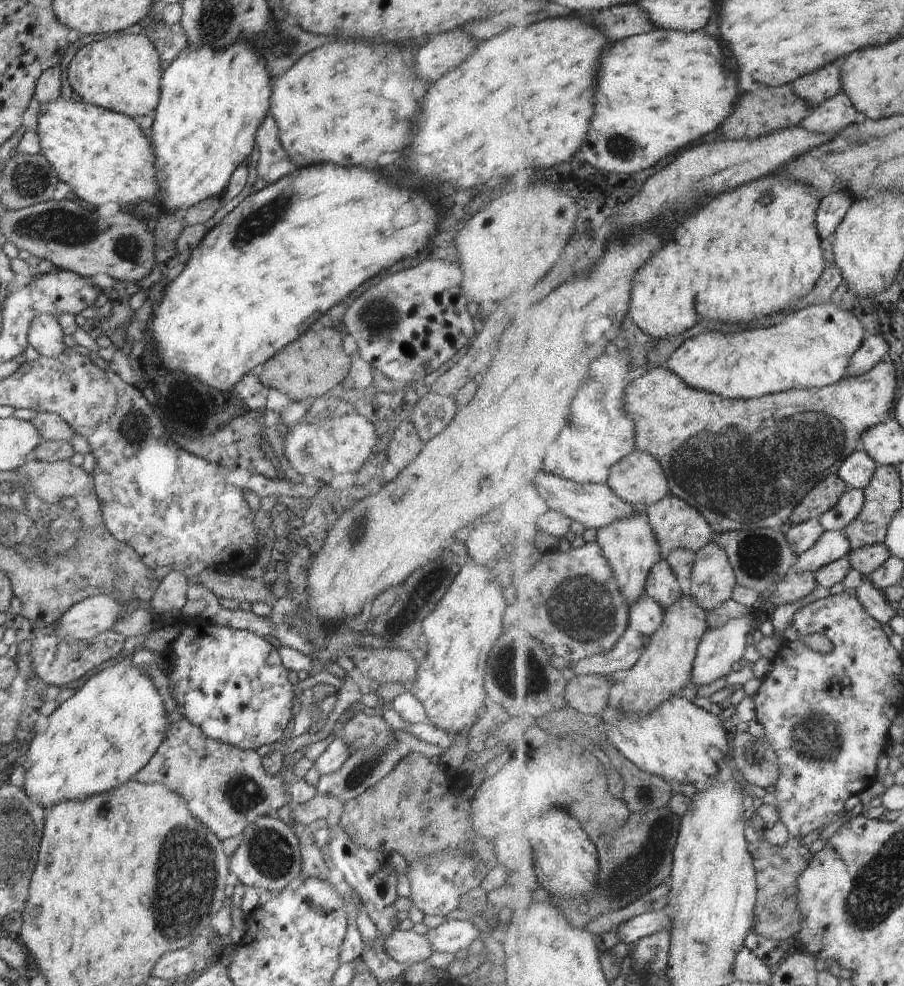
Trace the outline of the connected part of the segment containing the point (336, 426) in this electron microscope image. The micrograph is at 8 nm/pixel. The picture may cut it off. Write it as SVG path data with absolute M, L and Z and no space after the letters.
M346 414L326 419L305 418L289 430L282 452L298 474L311 474L318 481L327 484L337 474L358 473L364 462L372 457L377 439L378 434L373 424L362 415Z

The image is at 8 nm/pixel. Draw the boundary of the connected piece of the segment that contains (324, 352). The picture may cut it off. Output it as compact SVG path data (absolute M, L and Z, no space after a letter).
M330 327L320 331L308 328L300 338L263 363L259 379L268 388L278 389L298 402L322 398L339 388L348 374L351 358L342 347L342 339L341 334Z

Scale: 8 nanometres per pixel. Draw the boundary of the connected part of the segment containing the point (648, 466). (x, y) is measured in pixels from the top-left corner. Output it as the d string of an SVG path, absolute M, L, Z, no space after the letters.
M636 450L613 466L609 485L622 500L649 509L672 494L665 469L657 456Z

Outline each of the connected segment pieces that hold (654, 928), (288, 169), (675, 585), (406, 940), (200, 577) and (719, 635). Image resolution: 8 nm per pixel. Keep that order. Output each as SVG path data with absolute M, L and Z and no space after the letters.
M664 909L634 917L619 925L616 931L621 935L622 941L634 944L634 942L639 942L643 938L664 929L671 932L672 927L671 915Z
M268 114L257 127L255 144L260 148L257 173L268 184L292 174L297 168L288 158L281 140L276 119Z
M662 560L649 578L648 594L668 610L685 598L677 574L668 560Z
M394 929L384 938L384 944L387 956L405 966L426 961L433 951L428 939L417 930Z
M206 568L193 578L187 577L187 582L200 583L218 598L236 598L240 601L265 602L272 605L276 602L268 585L259 579L241 577L239 574L227 576L216 572L216 568Z
M750 615L730 619L723 627L714 629L705 635L701 645L693 682L700 686L710 686L728 674L732 674L736 664L746 656L748 636L753 629Z

